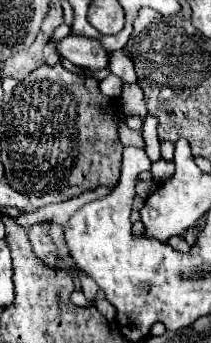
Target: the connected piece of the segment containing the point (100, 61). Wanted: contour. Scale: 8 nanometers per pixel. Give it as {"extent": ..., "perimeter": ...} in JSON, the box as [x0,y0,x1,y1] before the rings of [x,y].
{"extent":[55,36,107,70],"perimeter":[[[65,36],[63,40],[55,42],[57,52],[73,62],[75,66],[87,68],[87,70],[101,70],[107,66],[107,52],[97,40],[85,38],[85,36]]]}

